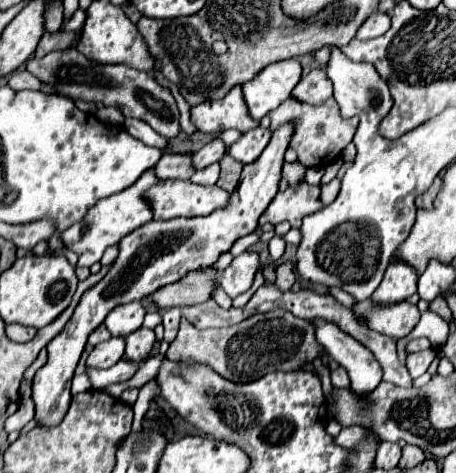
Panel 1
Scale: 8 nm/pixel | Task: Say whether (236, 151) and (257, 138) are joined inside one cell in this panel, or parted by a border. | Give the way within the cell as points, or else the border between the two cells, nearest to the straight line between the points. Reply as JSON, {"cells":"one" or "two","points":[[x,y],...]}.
{"cells":"one","points":[[248,142]]}

